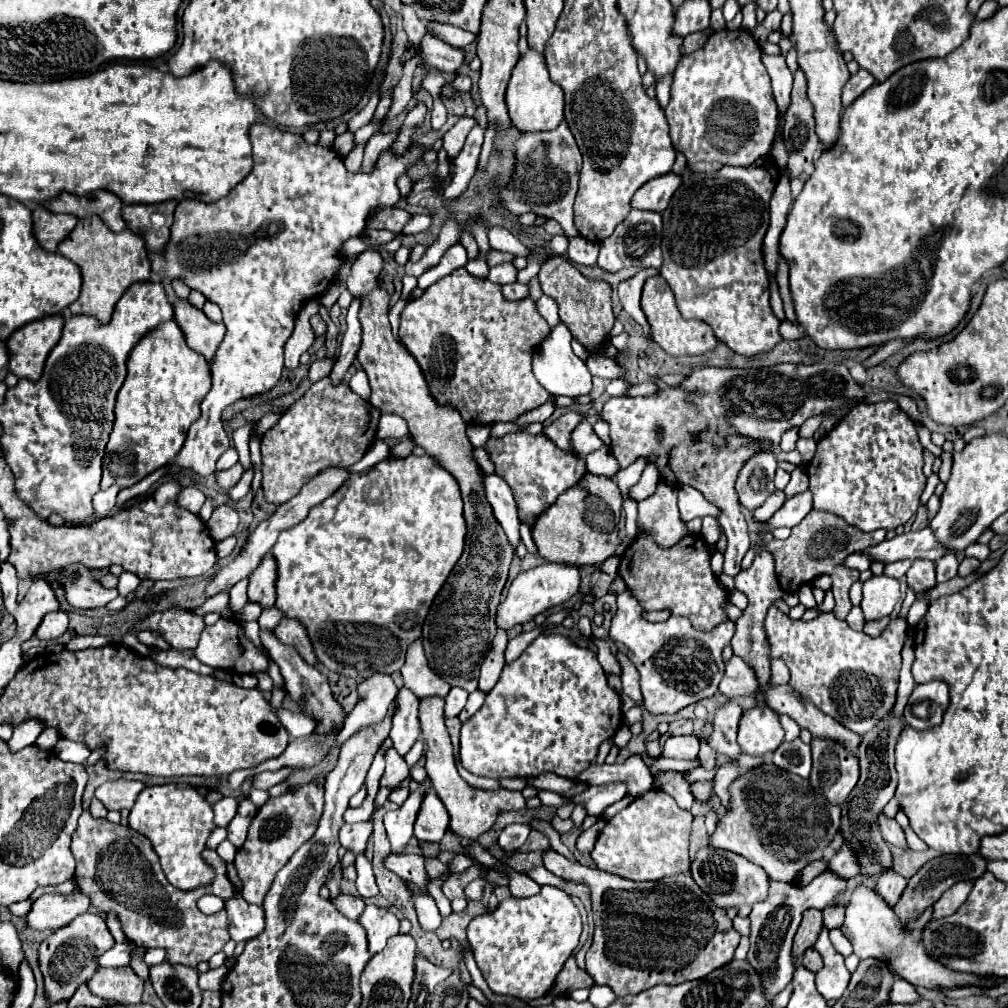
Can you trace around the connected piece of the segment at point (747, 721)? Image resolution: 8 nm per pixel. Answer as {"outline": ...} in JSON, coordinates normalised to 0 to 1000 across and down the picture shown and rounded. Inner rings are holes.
{"outline":[[[749,700],[735,710],[731,736],[743,750],[763,750],[777,736],[773,708],[763,700]]]}

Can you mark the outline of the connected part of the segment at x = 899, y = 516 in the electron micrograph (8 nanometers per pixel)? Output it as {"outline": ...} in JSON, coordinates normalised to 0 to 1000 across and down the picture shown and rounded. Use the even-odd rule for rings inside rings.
{"outline":[[[884,397],[870,401],[850,401],[828,425],[811,438],[811,448],[801,460],[803,486],[807,488],[807,504],[824,508],[836,514],[840,520],[864,528],[864,526],[888,526],[896,522],[912,504],[912,494],[918,484],[916,470],[916,442],[910,435],[910,427],[904,415]]]}

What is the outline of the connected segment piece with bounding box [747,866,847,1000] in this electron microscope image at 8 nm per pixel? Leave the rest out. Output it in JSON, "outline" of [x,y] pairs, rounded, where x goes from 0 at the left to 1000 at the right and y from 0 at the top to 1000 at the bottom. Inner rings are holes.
{"outline":[[[822,859],[816,863],[801,881],[787,881],[787,877],[777,875],[765,875],[763,891],[757,897],[749,897],[743,913],[745,913],[745,942],[741,946],[741,952],[757,964],[759,980],[761,980],[761,992],[765,992],[771,984],[775,984],[785,974],[785,960],[787,960],[787,931],[795,915],[795,907],[801,901],[818,901],[828,897],[830,891],[836,891],[840,883],[840,873],[836,873],[832,867],[828,867]]]}

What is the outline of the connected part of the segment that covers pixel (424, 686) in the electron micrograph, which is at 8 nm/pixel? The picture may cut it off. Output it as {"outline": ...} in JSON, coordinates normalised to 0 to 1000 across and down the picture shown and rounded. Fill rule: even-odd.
{"outline":[[[412,635],[406,645],[404,645],[404,653],[402,659],[398,663],[398,671],[400,677],[406,685],[410,685],[416,692],[424,692],[424,690],[438,690],[441,692],[447,685],[445,679],[441,679],[428,663],[426,657],[422,653],[420,647],[420,639],[418,635]]]}

